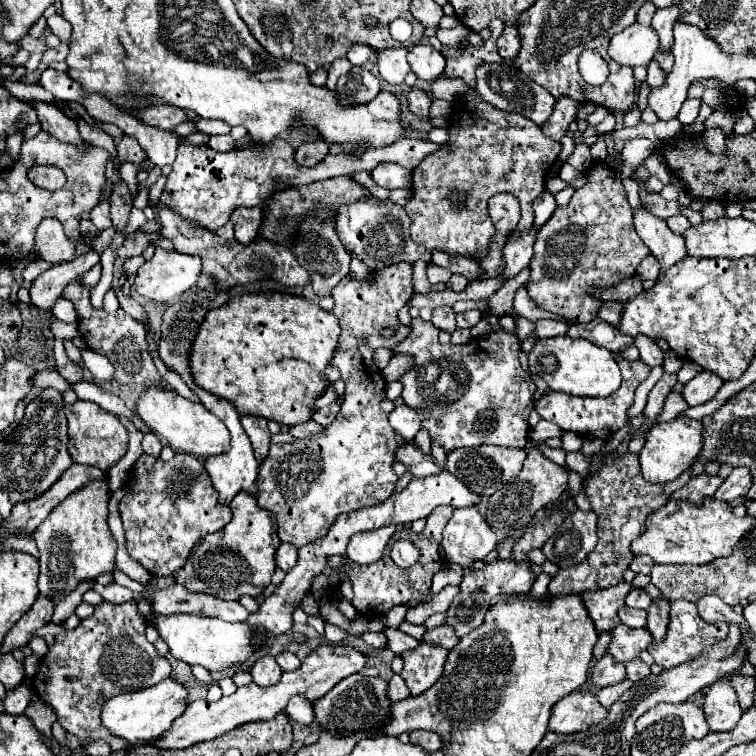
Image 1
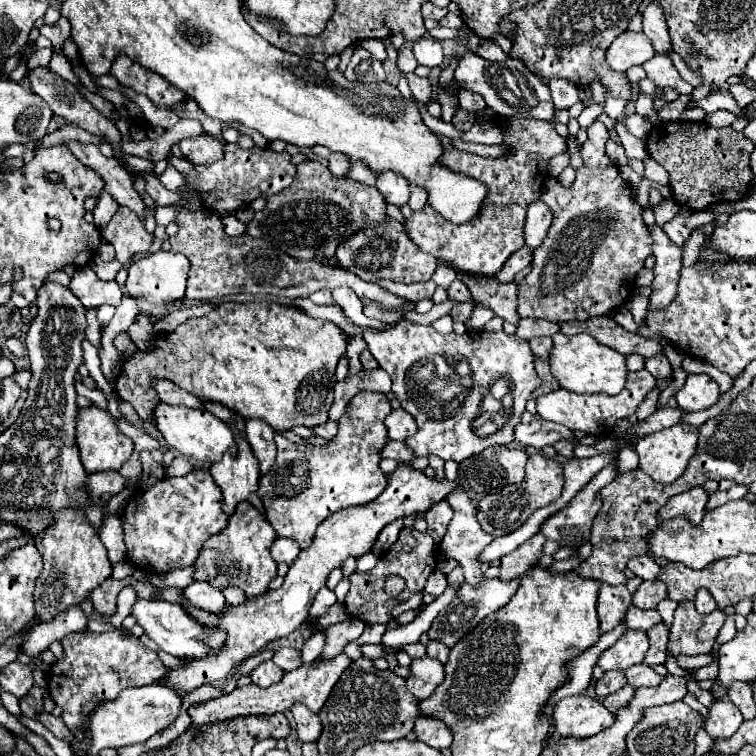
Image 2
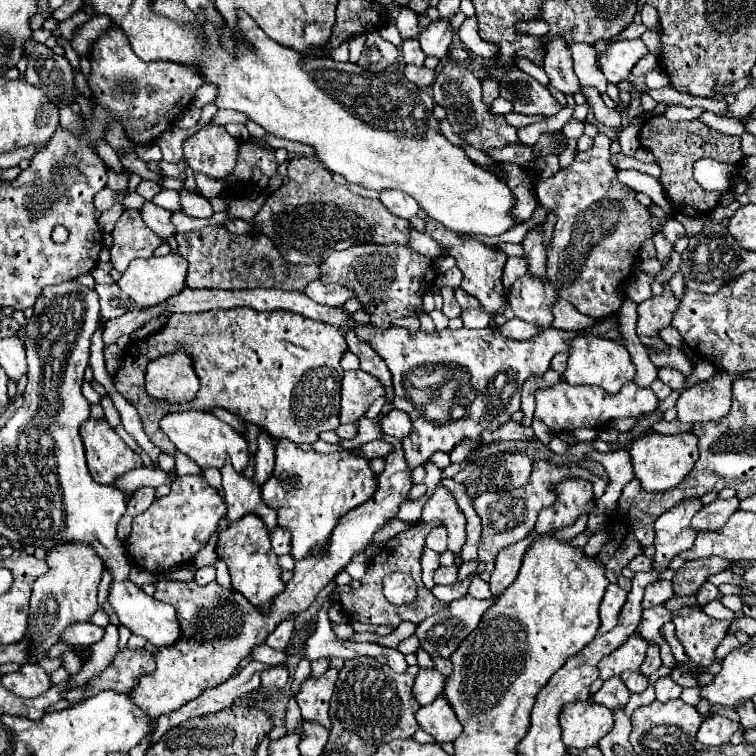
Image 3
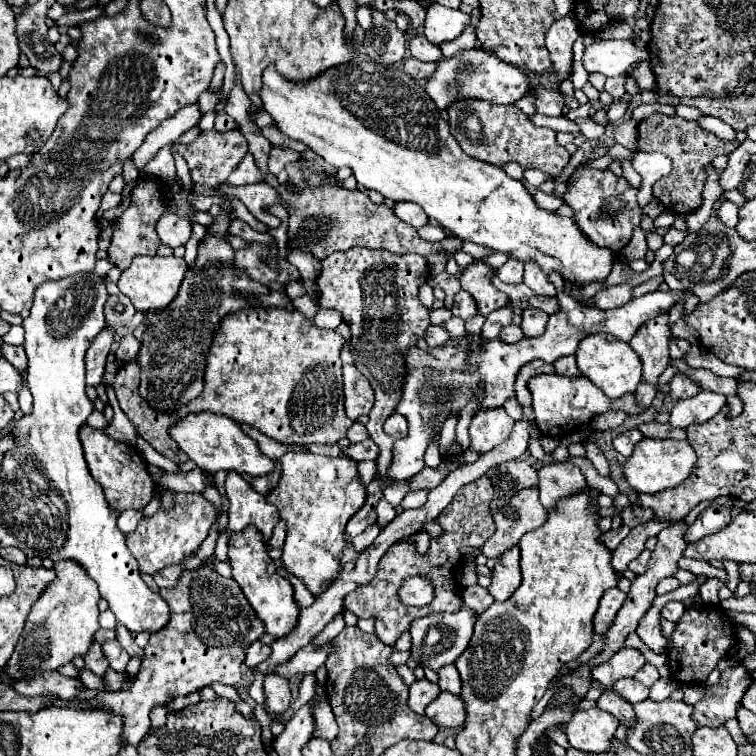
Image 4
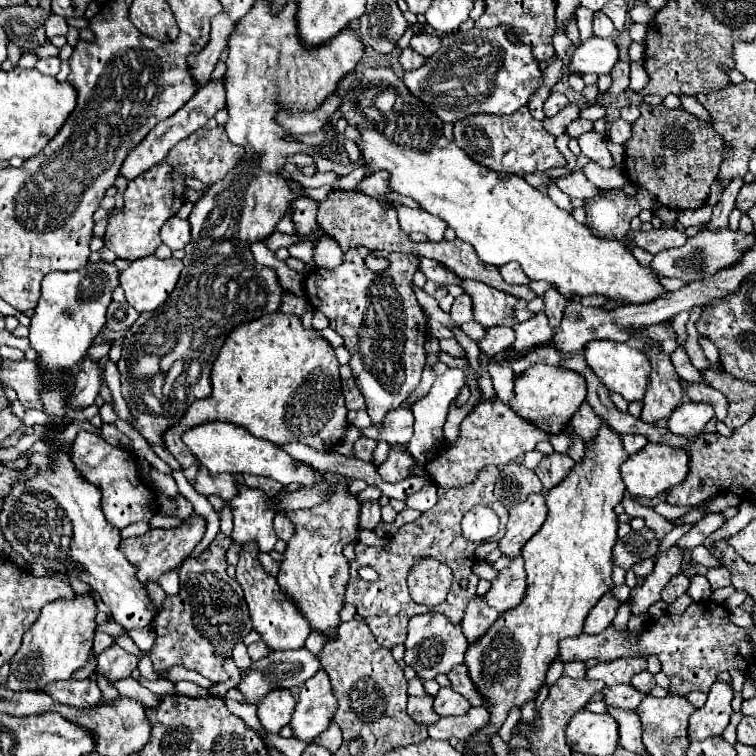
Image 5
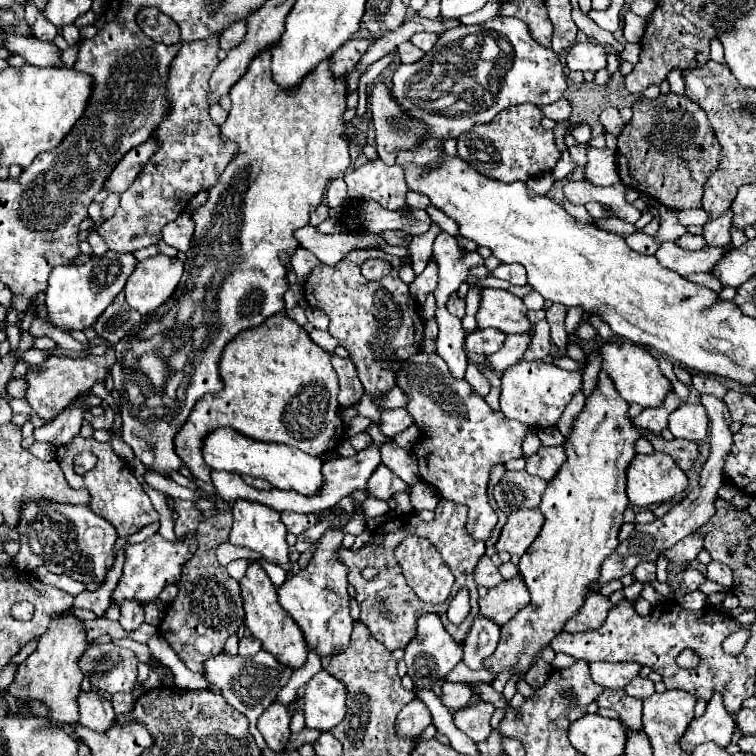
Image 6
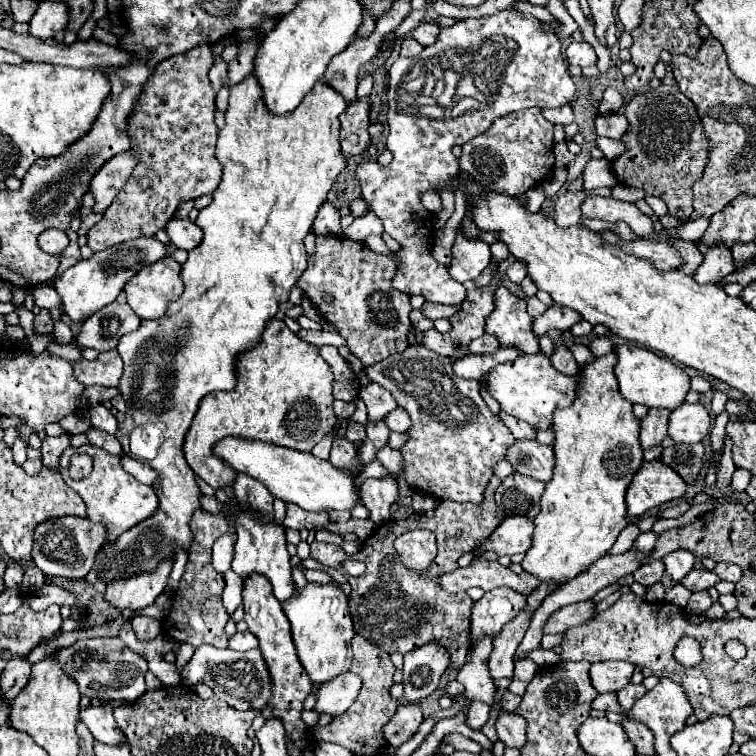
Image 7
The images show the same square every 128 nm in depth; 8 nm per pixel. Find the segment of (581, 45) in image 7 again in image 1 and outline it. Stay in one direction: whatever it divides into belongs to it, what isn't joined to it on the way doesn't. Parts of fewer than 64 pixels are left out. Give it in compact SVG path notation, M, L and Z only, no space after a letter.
M632 24L626 30L612 36L608 54L614 62L626 66L648 66L658 50L658 34L652 26Z

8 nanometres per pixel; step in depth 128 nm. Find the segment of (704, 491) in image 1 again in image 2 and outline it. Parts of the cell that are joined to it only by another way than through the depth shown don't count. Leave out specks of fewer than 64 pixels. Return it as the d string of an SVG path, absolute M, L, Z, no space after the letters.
M692 488L688 492L672 496L664 508L658 512L658 524L664 524L668 520L674 520L678 516L684 516L692 526L698 526L704 518L704 508L708 502L708 494L704 488Z

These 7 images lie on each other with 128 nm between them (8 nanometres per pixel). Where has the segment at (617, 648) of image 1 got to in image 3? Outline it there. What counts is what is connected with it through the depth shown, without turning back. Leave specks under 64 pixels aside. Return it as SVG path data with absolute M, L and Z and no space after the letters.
M638 634L630 636L616 652L612 652L604 660L600 660L600 664L598 664L600 680L608 680L612 676L620 676L626 670L636 672L640 668L640 664L644 662L646 646L648 646L648 642L644 638L640 638Z

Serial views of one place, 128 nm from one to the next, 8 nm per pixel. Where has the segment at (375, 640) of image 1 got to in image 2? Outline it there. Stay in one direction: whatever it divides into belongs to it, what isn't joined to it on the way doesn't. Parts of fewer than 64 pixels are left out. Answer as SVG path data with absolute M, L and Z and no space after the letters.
M448 586L432 604L428 604L418 616L414 622L406 624L406 626L398 626L394 630L386 630L384 638L382 638L382 644L386 644L388 648L394 648L398 650L400 646L406 646L406 644L414 644L418 642L418 638L428 632L432 620L438 616L440 610L444 610L450 600L456 596L456 592L460 590L460 586Z

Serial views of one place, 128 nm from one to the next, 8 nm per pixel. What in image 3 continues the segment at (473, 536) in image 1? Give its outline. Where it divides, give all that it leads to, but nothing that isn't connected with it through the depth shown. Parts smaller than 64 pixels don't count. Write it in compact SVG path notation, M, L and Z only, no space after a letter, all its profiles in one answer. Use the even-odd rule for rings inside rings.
M464 440L464 442L460 442L460 444L450 452L450 460L452 460L452 462L462 462L462 460L466 460L476 446L478 446L476 440ZM478 576L472 580L472 584L470 584L470 588L468 588L468 594L470 594L472 598L478 598L478 600L490 600L490 598L492 598L492 592L490 592L488 584L486 584L484 580L480 580Z

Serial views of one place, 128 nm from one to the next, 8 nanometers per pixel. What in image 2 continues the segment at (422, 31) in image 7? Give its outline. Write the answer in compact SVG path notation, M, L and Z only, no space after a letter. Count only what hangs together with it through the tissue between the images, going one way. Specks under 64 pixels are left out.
M402 48L402 50L398 52L396 64L398 64L398 68L400 68L404 74L414 72L416 66L418 66L418 62L416 62L416 58L414 58L414 52L412 52L410 48Z

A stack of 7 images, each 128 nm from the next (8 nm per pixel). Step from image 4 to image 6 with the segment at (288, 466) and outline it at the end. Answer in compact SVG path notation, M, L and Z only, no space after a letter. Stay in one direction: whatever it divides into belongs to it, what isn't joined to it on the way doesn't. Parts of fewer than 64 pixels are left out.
M328 530L322 536L312 562L306 568L302 568L296 576L290 576L278 588L280 606L292 616L292 620L302 630L308 650L314 650L320 658L334 656L348 648L354 624L348 606L348 568L344 568L344 564L336 558L336 548L342 546L342 538L344 534L340 530Z

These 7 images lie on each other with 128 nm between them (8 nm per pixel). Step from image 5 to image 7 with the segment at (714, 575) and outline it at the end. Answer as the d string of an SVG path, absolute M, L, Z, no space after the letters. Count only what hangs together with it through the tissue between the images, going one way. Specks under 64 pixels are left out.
M720 562L720 564L716 564L716 568L714 568L714 572L722 578L722 580L728 580L728 582L738 582L744 574L742 574L742 568L740 566L736 566L736 564L726 564L726 562Z

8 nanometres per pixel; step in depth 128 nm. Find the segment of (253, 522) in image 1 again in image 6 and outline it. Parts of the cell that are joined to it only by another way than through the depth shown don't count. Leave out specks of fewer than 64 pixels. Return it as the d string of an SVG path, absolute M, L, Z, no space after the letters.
M252 562L248 566L246 576L240 580L240 588L242 588L242 600L244 600L244 612L246 612L244 624L252 632L252 636L262 642L262 650L270 652L276 660L280 660L280 664L300 670L306 664L308 648L304 648L304 638L300 636L300 630L296 628L296 622L292 620L292 616L288 616L288 612L280 608L276 586L272 584L272 580L268 578L268 574L262 570L258 562Z

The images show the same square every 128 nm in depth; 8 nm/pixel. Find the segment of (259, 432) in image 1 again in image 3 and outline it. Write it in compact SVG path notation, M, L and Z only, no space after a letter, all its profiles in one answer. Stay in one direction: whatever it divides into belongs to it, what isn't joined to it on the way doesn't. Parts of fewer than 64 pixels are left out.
M262 432L258 438L258 452L254 456L254 466L256 466L254 482L258 486L262 486L264 480L268 480L272 476L272 470L274 470L274 446L266 432Z

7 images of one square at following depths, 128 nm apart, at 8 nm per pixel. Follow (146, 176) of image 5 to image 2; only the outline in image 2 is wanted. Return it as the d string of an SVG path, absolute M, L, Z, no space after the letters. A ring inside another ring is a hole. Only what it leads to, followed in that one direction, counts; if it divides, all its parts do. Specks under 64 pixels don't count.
M200 134L196 138L186 138L178 144L182 154L192 162L192 164L212 164L224 158L224 148L226 142L220 138L214 138L210 134ZM120 210L112 216L108 226L102 230L102 236L114 246L116 250L116 260L120 264L130 264L136 254L146 254L154 242L154 234L146 232L142 222L134 222L136 218L132 212Z

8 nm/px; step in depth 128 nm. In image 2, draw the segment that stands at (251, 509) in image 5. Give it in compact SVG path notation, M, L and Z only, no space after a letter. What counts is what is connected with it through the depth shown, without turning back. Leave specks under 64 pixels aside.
M236 432L234 438L238 442L238 456L224 456L222 462L212 464L210 474L214 482L222 488L224 494L224 512L232 514L240 502L250 502L256 510L264 512L262 500L258 498L258 464L256 458L246 444Z

